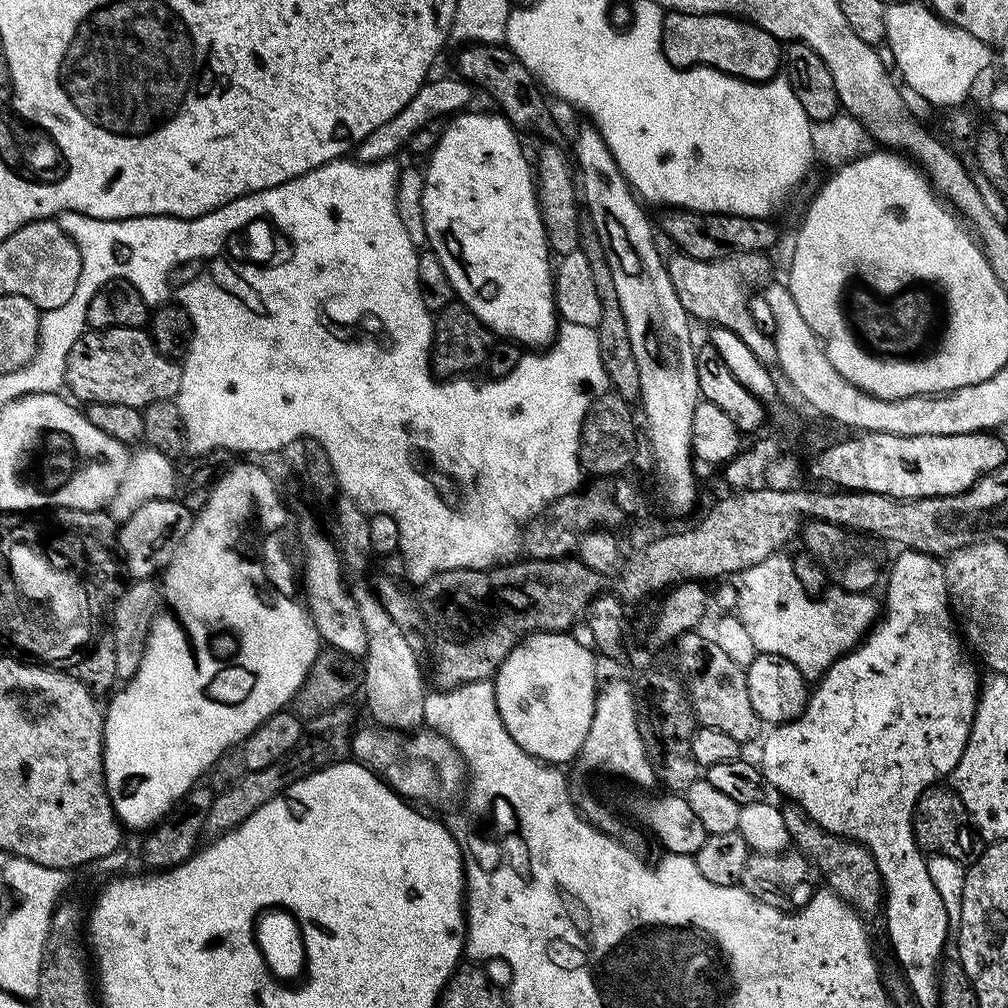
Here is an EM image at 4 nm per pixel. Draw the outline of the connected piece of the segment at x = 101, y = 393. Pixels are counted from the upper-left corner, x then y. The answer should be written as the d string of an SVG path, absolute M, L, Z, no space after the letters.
M138 328L85 331L78 342L68 345L63 370L67 391L72 391L77 401L84 400L85 405L117 404L143 410L159 400L172 400L180 393L181 365L163 356L147 331Z

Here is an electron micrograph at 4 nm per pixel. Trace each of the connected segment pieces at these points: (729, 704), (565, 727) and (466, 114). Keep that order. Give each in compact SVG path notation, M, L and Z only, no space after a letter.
M700 630L690 631L674 645L676 664L680 667L678 676L686 689L686 699L696 715L697 725L722 730L722 734L730 734L730 738L741 742L752 740L756 735L759 737L762 721L758 714L754 714L754 706L750 706L750 690L746 690L744 669L718 647L711 635L703 636L702 633Z
M571 631L532 632L506 654L494 677L502 726L526 754L549 766L565 766L579 757L596 709L593 649L572 635Z
M465 110L453 115L444 124L444 132L436 147L432 149L427 157L428 168L423 169L424 193L422 194L422 210L426 222L426 234L428 235L427 247L436 255L438 262L442 262L446 269L446 278L450 278L450 286L455 299L465 304L471 312L478 314L478 318L497 337L505 341L515 341L521 346L527 346L532 350L540 350L551 345L558 331L558 313L555 303L540 304L540 288L536 285L536 275L540 272L540 244L542 248L542 225L540 223L540 206L536 202L536 185L534 183L534 172L530 167L530 160L524 157L524 148L520 145L517 129L502 114L492 112L472 112Z

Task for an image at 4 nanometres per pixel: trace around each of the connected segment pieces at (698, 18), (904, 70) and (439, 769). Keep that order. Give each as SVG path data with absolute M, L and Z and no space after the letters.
M673 12L664 17L664 36L660 39L664 56L676 68L716 68L739 80L771 80L782 68L782 44L766 30L744 18L719 12Z
M891 4L887 5L886 37L887 47L892 47L892 56L896 59L895 71L900 71L899 79L909 84L922 99L928 104L937 104L940 108L956 108L968 96L972 83L988 68L988 63L993 63L994 52L989 45L983 44L974 34L965 28L958 28L947 20L940 19L931 7L920 4Z
M357 727L350 736L350 752L359 763L371 768L377 776L383 778L388 787L397 796L403 796L405 801L421 800L432 808L448 808L452 803L461 799L466 788L466 769L464 759L454 750L454 746L446 738L431 730L416 730L411 734L389 734L379 727Z

